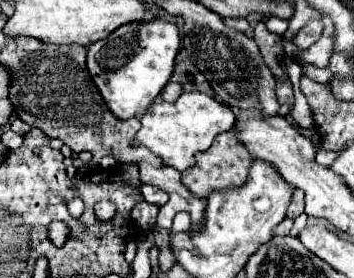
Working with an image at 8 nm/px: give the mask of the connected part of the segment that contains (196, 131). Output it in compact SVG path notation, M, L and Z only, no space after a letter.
M183 92L177 102L155 102L141 118L141 130L133 138L133 146L141 144L163 160L163 166L185 170L195 164L195 154L211 146L219 132L229 132L235 124L235 114L203 92Z

